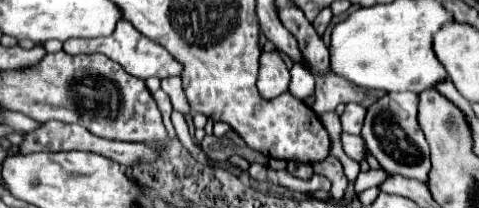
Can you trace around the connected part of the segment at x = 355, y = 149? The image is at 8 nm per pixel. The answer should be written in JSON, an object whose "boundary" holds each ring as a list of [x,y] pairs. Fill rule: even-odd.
{"boundary":[[[343,133],[343,135],[341,135],[341,141],[343,141],[345,153],[347,153],[353,161],[361,163],[361,161],[365,159],[367,149],[365,149],[365,143],[363,143],[361,135],[347,135],[347,133]]]}

